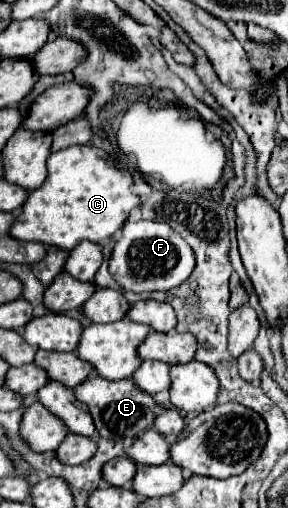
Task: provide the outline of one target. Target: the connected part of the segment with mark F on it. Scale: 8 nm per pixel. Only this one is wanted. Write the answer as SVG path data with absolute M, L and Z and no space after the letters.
M126 221L122 237L118 239L112 257L110 273L126 289L134 293L142 291L170 291L184 283L194 269L194 251L190 245L168 225L160 221Z

